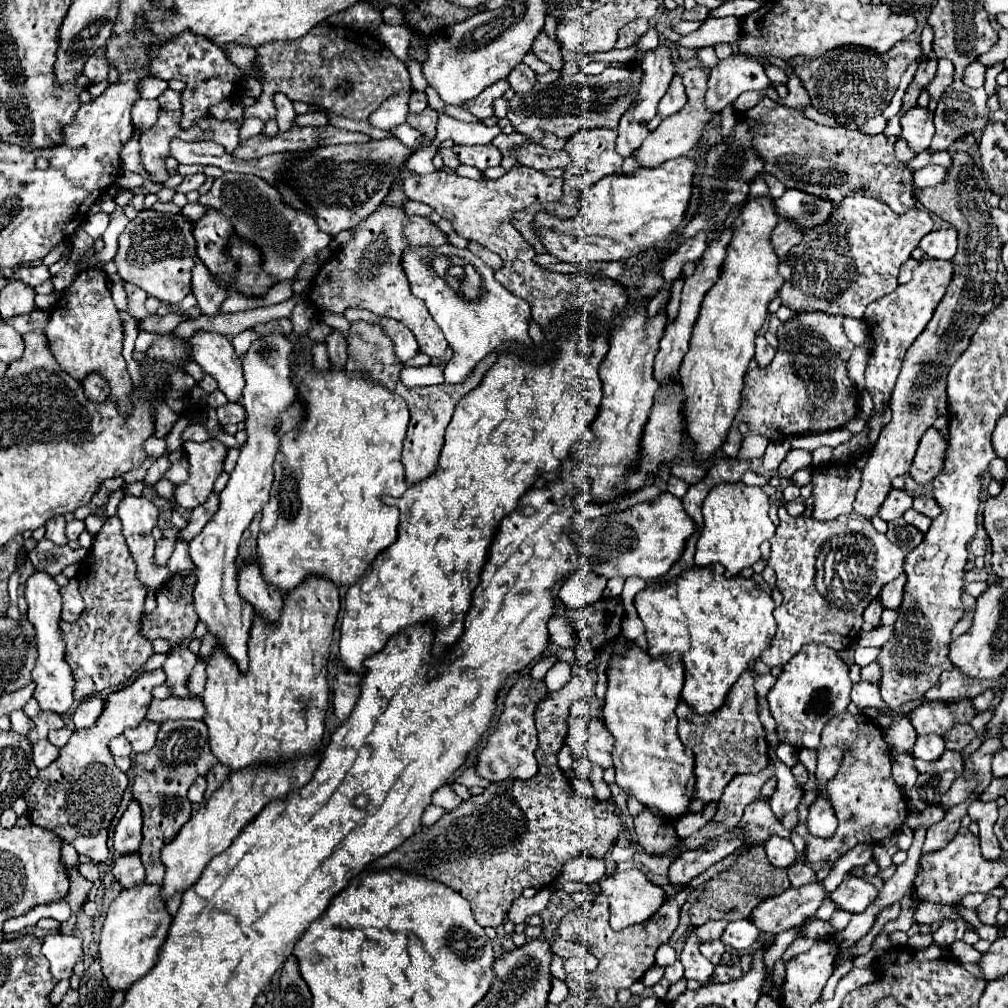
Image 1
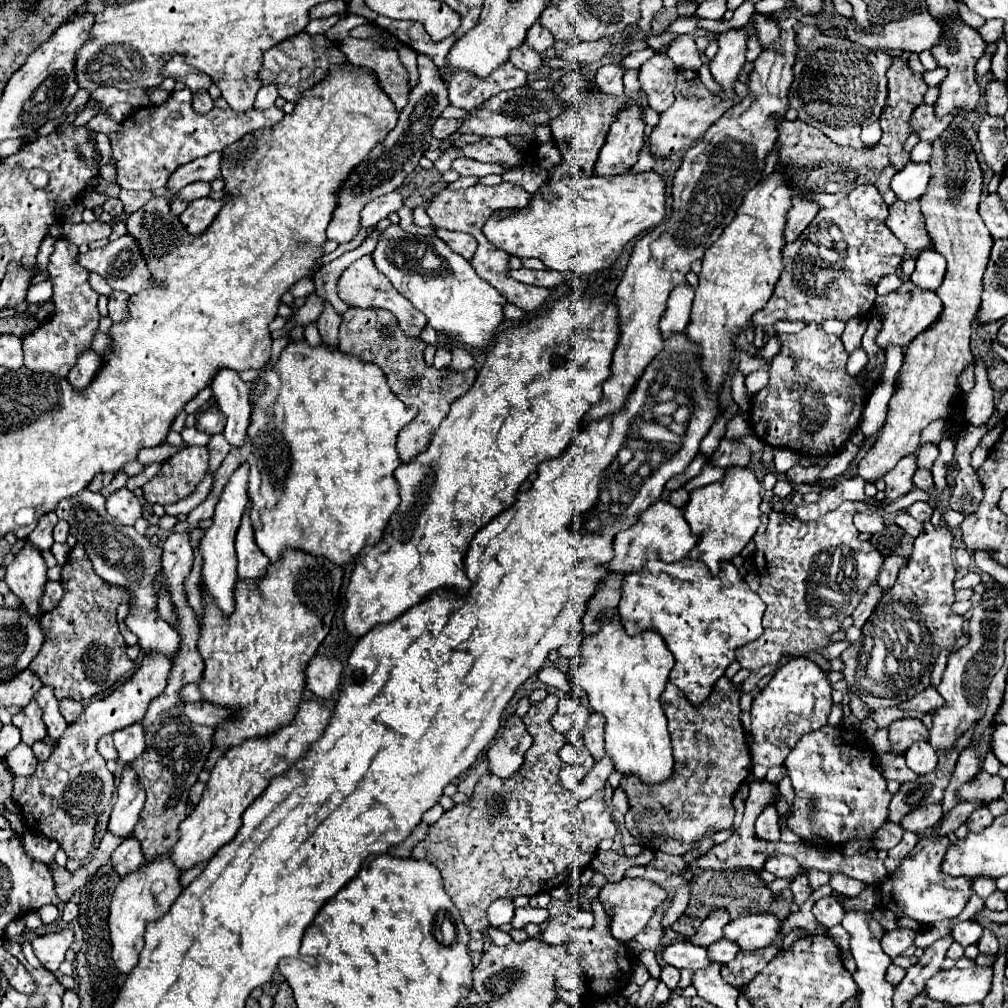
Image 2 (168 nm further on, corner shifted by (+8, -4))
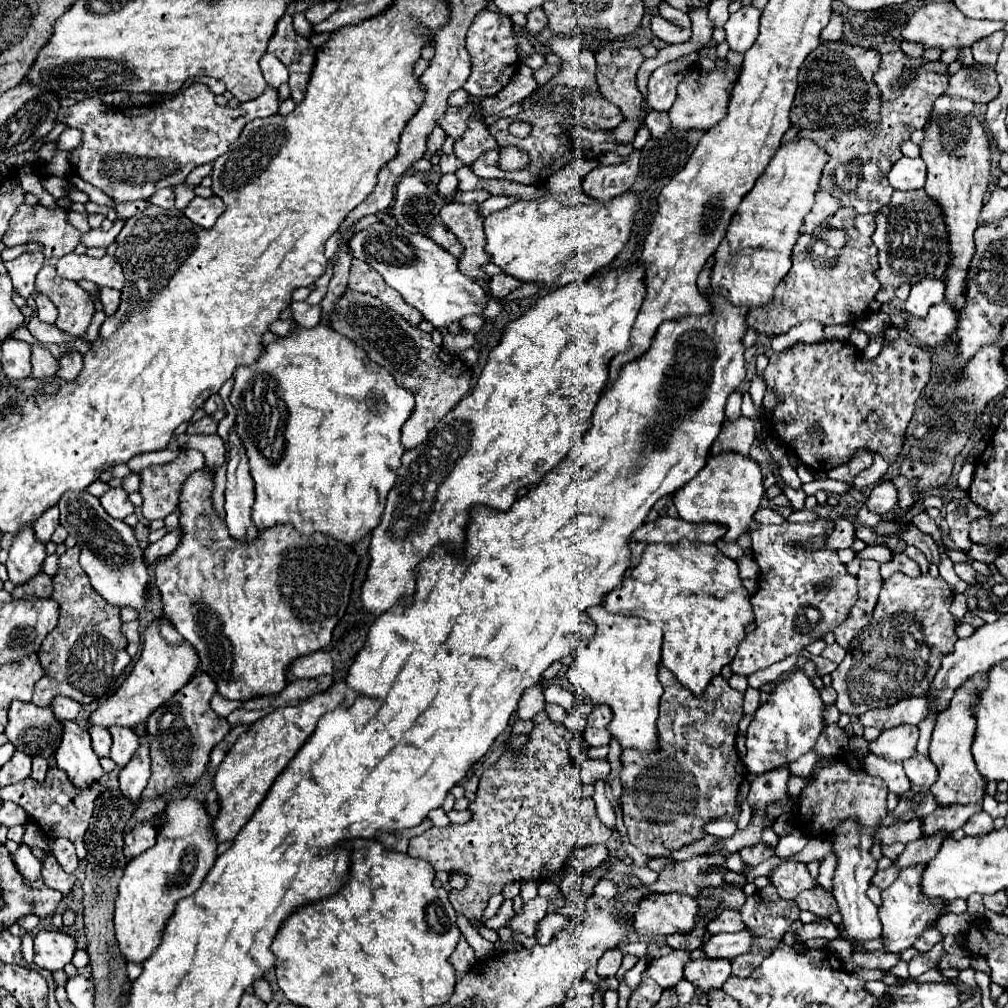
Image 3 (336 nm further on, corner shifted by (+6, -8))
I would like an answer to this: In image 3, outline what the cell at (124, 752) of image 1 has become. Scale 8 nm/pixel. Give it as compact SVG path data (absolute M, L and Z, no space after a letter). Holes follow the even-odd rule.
M91 725L89 735L91 735L91 741L93 741L95 753L97 753L99 757L109 757L109 749L111 749L111 737L109 737L109 731Z

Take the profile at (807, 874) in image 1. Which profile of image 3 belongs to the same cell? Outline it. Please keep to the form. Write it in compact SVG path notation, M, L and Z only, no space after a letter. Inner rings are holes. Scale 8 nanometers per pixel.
M815 887L815 889L809 889L809 891L801 891L795 901L797 901L797 907L801 911L811 911L811 913L819 915L821 919L829 919L837 911L835 897L831 895L831 891L821 889L821 887Z

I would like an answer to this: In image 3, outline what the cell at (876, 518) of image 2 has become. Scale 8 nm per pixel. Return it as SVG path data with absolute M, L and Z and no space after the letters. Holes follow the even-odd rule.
M837 519L835 521L835 529L829 535L829 549L847 549L851 547L851 543L855 541L855 533L853 533L853 525L847 519Z

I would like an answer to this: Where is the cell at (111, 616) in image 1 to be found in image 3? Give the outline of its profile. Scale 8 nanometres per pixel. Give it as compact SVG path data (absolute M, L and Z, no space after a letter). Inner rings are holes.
M79 547L67 549L59 557L59 569L57 569L57 573L51 579L53 579L53 599L61 605L61 611L59 611L57 627L45 637L45 641L41 645L39 659L41 659L41 665L45 669L45 677L35 685L33 703L41 705L41 707L49 707L51 699L55 695L65 695L65 697L71 697L71 699L79 701L81 705L89 705L89 703L101 699L115 685L115 679L123 673L123 669L131 661L131 657L125 651L127 639L121 633L119 609L115 605L109 605L89 585L89 577L85 577L85 571L79 565Z

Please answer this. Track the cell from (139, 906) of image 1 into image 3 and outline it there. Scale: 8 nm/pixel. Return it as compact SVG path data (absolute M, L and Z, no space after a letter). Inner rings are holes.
M185 797L185 799L173 801L173 805L169 805L169 809L165 811L165 829L161 829L161 833L157 833L157 843L151 849L147 849L147 853L141 853L129 861L123 871L123 877L119 881L119 897L115 901L115 935L119 941L119 949L127 961L143 963L145 959L151 957L151 953L161 943L163 929L165 929L169 917L173 915L177 901L193 895L205 881L209 869L215 865L217 845L219 843L213 833L213 817L207 813L207 809L201 801L197 801L193 797Z

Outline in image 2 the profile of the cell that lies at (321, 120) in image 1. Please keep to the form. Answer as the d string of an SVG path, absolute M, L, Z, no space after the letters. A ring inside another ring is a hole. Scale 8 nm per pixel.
M185 87L183 91L171 93L171 97L157 107L141 107L135 109L129 119L121 123L119 135L111 137L113 161L117 167L117 183L123 189L157 189L165 187L169 175L183 163L189 163L197 157L205 157L213 151L223 151L227 145L239 141L247 133L255 133L259 129L275 127L283 119L283 111L273 107L267 111L249 109L245 113L239 111L223 111L211 109L205 115L199 115L191 107L191 91Z

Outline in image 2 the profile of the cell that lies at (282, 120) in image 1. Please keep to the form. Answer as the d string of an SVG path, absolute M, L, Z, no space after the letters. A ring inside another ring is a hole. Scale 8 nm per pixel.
M265 85L259 89L257 97L255 97L255 107L259 109L271 109L275 105L275 99L277 99L277 89L275 85Z

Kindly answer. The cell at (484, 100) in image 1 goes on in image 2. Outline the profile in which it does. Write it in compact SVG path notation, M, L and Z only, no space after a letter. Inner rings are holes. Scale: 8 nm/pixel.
M439 117L435 121L435 127L433 127L433 137L447 139L451 133L455 133L459 129L459 121L461 119L445 119L445 117Z

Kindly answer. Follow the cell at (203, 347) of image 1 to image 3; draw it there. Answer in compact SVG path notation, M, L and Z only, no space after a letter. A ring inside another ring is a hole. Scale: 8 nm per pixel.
M231 431L229 435L229 463L227 463L227 489L225 489L225 523L229 533L239 541L253 541L257 537L257 527L251 521L251 505L255 501L253 479L247 465L245 447Z

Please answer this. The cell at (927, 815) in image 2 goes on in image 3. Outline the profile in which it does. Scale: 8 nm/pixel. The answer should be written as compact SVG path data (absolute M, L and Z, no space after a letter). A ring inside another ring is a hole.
M897 821L889 827L881 827L879 829L879 839L881 845L891 845L895 841L901 843L909 843L921 837L921 821Z

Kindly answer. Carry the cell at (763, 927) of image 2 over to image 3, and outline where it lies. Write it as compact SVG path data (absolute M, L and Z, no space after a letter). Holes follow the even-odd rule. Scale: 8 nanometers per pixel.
M743 929L737 933L719 933L713 935L707 943L703 943L703 957L705 959L733 959L737 955L749 953L753 943L753 935Z

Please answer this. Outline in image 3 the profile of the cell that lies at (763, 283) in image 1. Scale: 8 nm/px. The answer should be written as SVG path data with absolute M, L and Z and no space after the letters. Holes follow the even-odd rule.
M809 139L781 143L765 173L745 195L725 239L715 251L711 289L735 305L761 307L773 299L775 287L791 269L791 251L799 239L805 215L811 211L827 153Z

